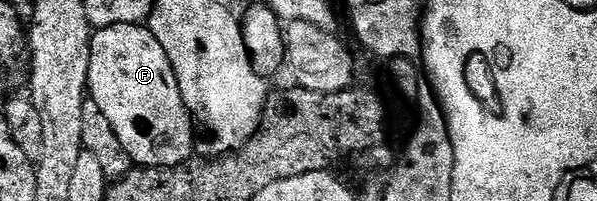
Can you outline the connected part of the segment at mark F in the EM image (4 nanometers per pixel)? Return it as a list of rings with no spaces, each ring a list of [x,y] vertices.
[[[117,24],[92,33],[87,88],[90,101],[105,112],[113,132],[117,132],[117,140],[121,140],[136,167],[169,168],[192,157],[193,115],[183,102],[165,48],[161,48],[157,36],[146,25]]]

